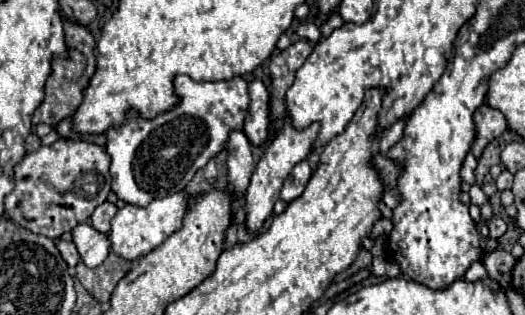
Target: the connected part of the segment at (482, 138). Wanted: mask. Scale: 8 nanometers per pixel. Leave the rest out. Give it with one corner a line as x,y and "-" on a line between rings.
485,102
477,108
473,118
475,118
475,126
477,126
477,138
475,138
473,154
475,154
475,158
479,158
483,148
507,130
507,120
499,110
489,108

